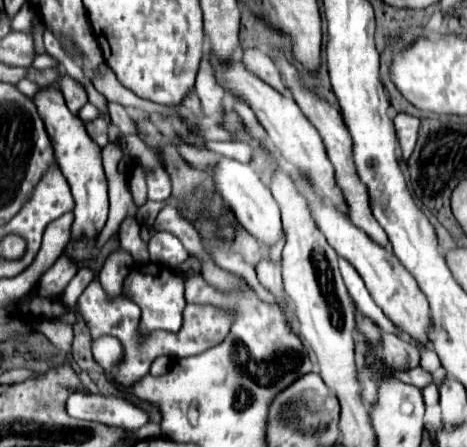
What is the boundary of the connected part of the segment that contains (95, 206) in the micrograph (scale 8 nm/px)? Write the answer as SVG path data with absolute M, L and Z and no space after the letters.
M48 87L42 93L38 93L34 97L34 103L38 107L38 113L40 113L40 117L46 125L48 137L52 141L56 163L60 165L60 169L72 189L74 201L76 201L76 207L74 207L76 219L72 225L72 235L74 237L82 237L82 235L94 237L94 235L98 235L98 231L102 231L106 217L108 217L108 181L106 181L106 175L102 169L100 147L88 137L84 123L68 111L62 93L56 91L54 87Z

